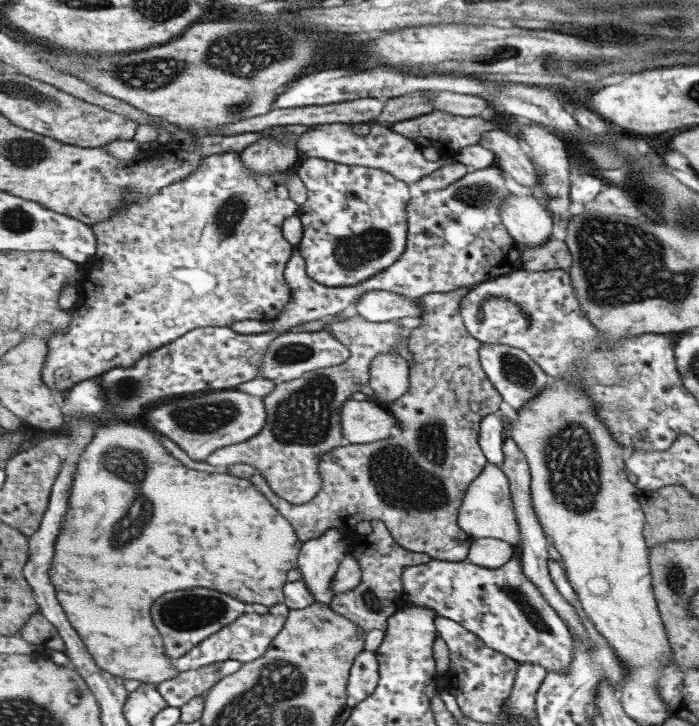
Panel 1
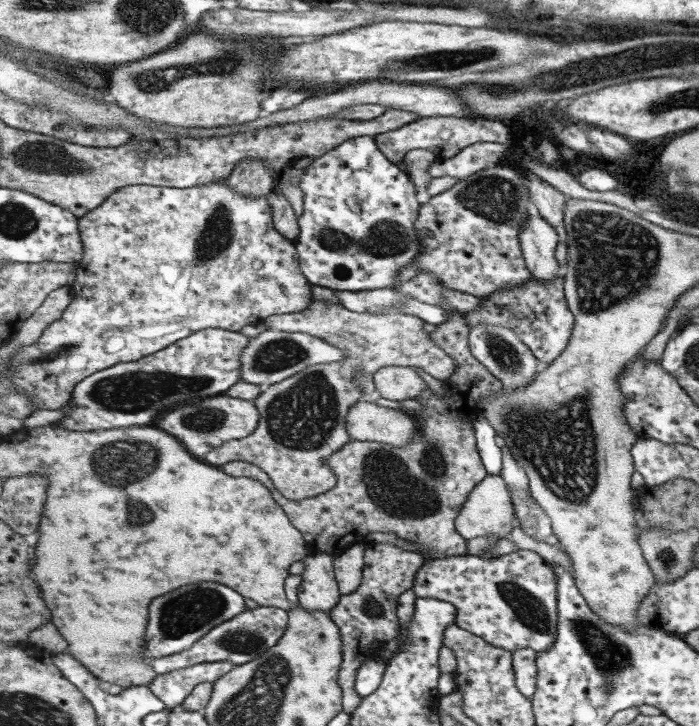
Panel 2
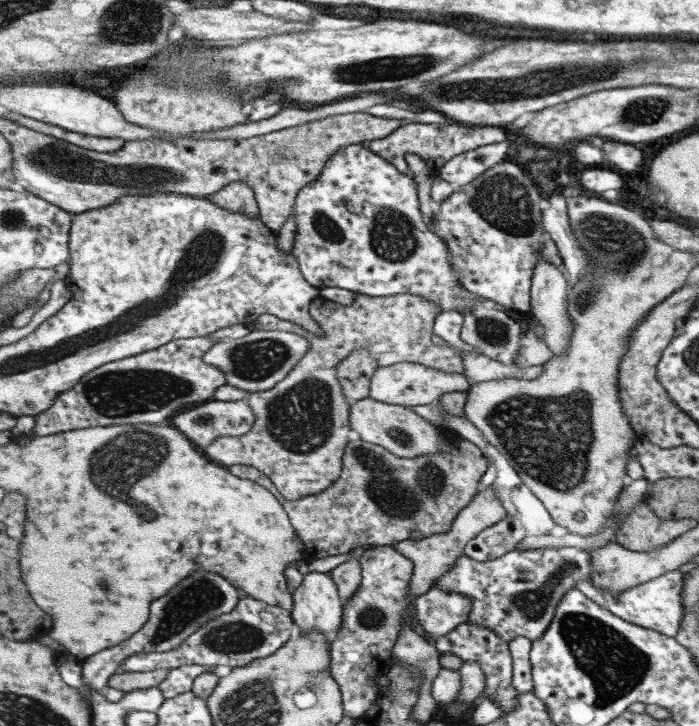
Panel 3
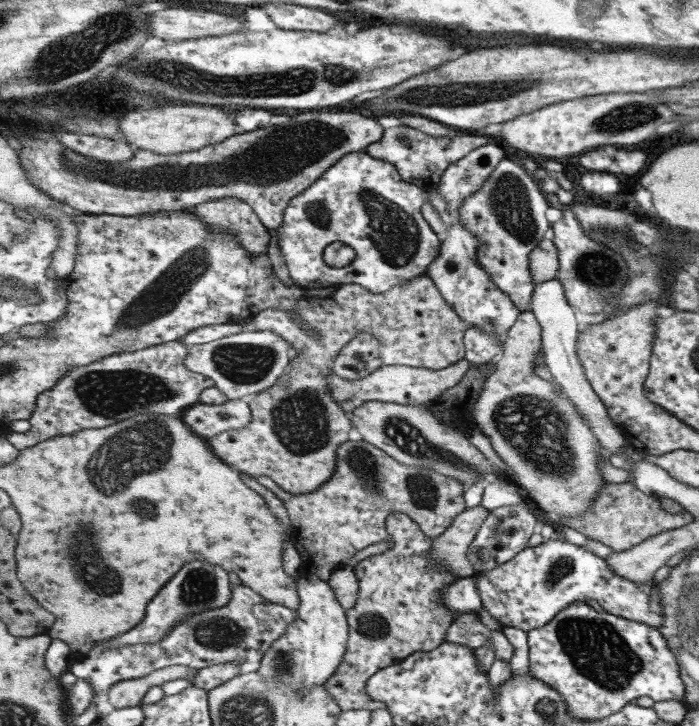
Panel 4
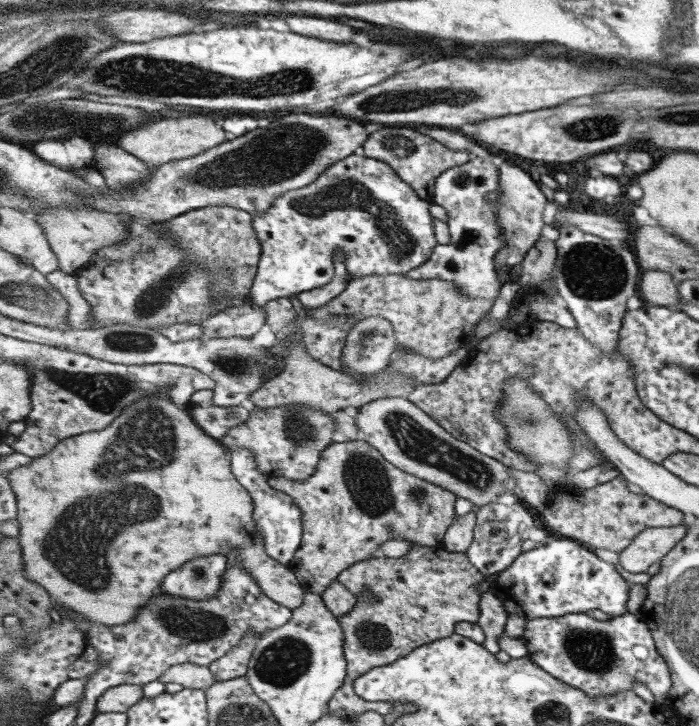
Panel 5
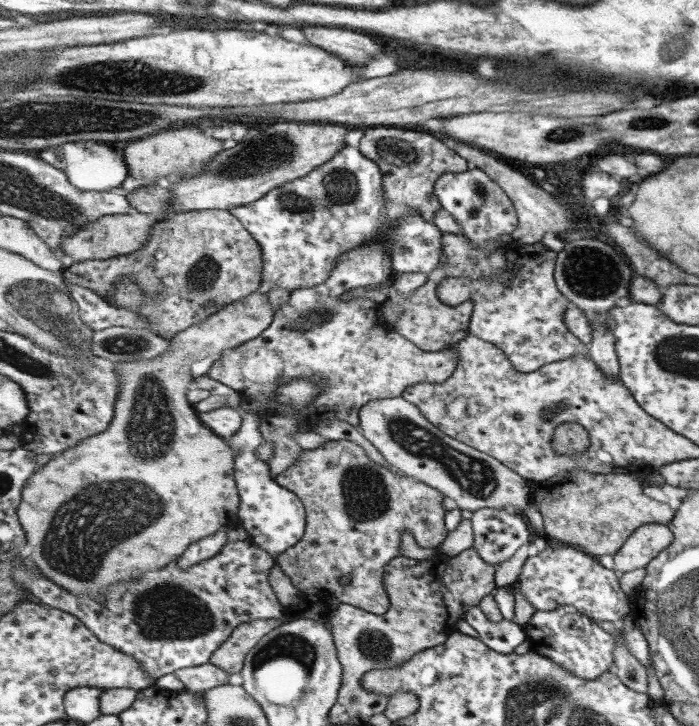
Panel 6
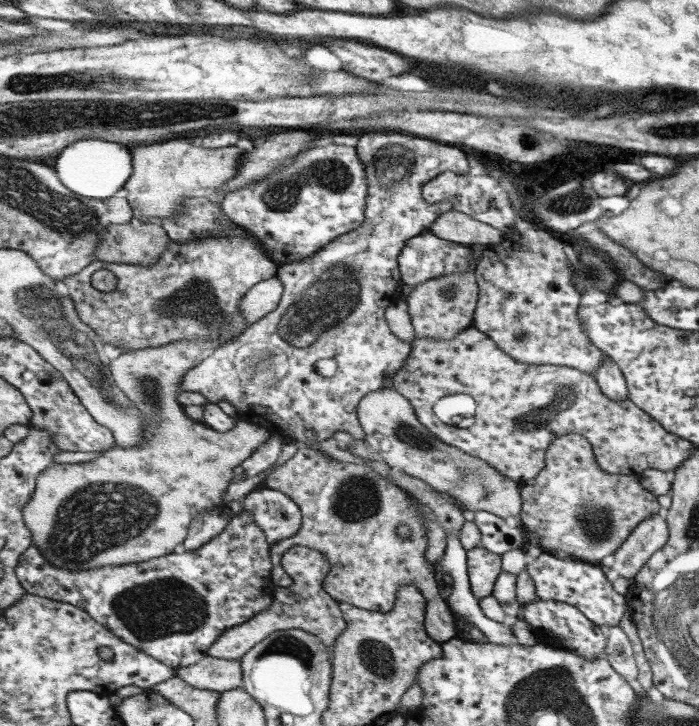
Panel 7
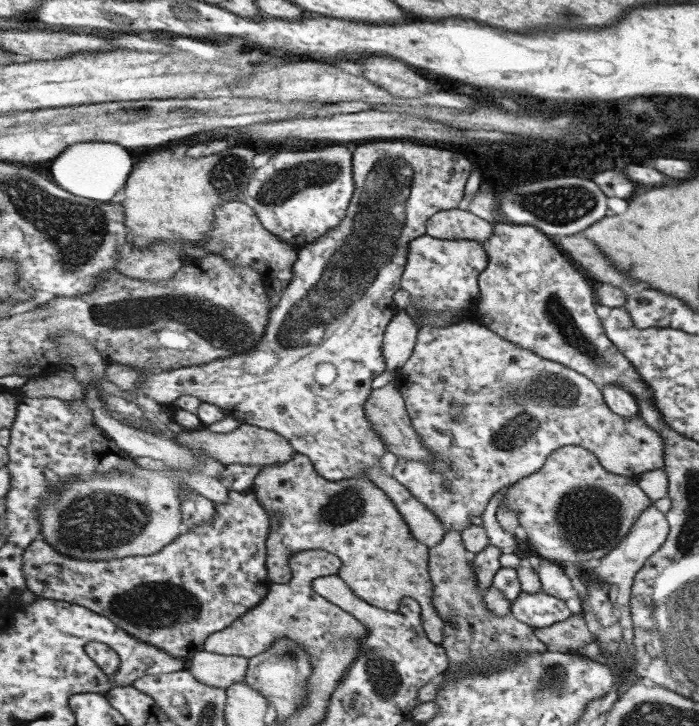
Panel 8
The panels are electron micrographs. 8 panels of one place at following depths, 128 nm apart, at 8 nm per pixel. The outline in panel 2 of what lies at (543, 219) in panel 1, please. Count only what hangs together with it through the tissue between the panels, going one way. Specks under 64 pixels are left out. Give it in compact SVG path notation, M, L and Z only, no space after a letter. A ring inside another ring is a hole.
M540 214L531 216L529 223L525 223L520 230L519 238L533 277L537 277L542 283L550 283L561 277L555 255L560 245L559 234L551 223L543 220Z

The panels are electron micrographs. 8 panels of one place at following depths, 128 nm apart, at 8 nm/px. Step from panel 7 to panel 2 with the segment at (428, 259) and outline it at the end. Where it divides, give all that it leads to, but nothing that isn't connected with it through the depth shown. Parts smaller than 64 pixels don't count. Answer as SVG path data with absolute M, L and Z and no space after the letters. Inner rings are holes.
M360 136L349 139L343 142L339 146L325 153L323 157L319 157L313 164L308 166L308 169L304 172L303 178L300 180L300 188L304 192L303 201L303 212L300 216L300 236L294 240L300 255L300 266L303 268L304 275L309 279L309 282L313 285L319 285L327 287L333 290L350 290L353 292L357 291L370 291L377 290L380 288L396 288L406 295L418 298L421 302L427 304L434 304L437 306L451 305L454 306L458 311L463 314L469 311L474 311L480 304L481 299L479 296L474 294L467 294L459 290L451 290L446 288L440 283L440 278L433 274L431 270L420 270L415 278L411 278L407 282L400 280L400 274L405 269L413 266L416 262L416 258L420 256L420 237L416 230L417 220L420 218L420 208L422 202L418 198L418 190L416 189L416 183L413 182L409 174L402 169L400 165L391 162L385 156L385 153L380 149L380 145L376 142L376 139L372 136Z

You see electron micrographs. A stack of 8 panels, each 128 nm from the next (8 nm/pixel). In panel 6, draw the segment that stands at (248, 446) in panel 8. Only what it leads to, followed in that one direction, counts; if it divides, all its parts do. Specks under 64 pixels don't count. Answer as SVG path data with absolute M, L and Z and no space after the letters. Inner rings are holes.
M257 291L247 298L241 298L232 305L226 306L219 313L209 317L208 320L198 322L187 330L177 333L172 348L161 356L146 358L145 360L119 362L117 364L118 373L122 378L122 385L120 386L120 394L118 394L116 417L113 418L110 428L105 430L105 433L97 434L97 436L81 442L79 446L75 446L71 450L65 450L64 453L54 455L48 463L39 466L37 474L33 474L32 480L24 488L23 500L19 506L20 523L28 539L30 550L28 557L38 570L59 586L72 590L72 593L77 596L96 594L102 588L107 591L107 587L121 580L138 580L150 570L161 570L169 564L176 563L194 543L201 541L203 538L208 538L208 536L213 536L216 532L231 524L231 520L238 516L242 501L236 480L237 449L233 447L233 443L229 443L228 438L223 438L217 435L212 428L204 426L199 412L189 402L188 392L192 388L195 378L193 372L191 372L191 363L203 360L209 354L215 354L217 358L220 358L223 351L235 349L242 343L261 336L261 333L271 326L275 313L270 298Z

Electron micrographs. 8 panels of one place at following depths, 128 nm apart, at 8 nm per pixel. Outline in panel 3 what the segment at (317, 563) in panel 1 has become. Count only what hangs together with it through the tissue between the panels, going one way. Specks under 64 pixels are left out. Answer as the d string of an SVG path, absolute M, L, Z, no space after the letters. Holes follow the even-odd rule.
M310 572L304 575L304 581L293 593L292 617L297 624L296 633L312 633L317 629L326 634L326 637L333 642L339 636L341 625L344 624L344 603L341 598L337 583L332 575L323 572Z

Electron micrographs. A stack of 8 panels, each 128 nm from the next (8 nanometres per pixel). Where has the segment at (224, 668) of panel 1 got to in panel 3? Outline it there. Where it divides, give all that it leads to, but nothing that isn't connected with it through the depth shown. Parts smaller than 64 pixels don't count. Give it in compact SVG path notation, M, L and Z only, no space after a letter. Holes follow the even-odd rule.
M190 664L170 669L164 682L158 687L166 699L175 698L181 694L191 692L198 676L206 672L215 672L219 666Z

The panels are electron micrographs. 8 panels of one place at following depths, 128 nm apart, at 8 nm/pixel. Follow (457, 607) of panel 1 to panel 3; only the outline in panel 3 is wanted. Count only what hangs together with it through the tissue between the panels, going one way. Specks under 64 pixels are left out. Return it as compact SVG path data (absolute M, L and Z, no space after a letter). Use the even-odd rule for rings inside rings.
M579 548L515 550L487 562L463 554L434 586L467 594L473 603L469 621L488 626L505 642L510 643L518 636L533 641L543 638L556 617L557 607L577 580L590 580L592 563L589 552Z

